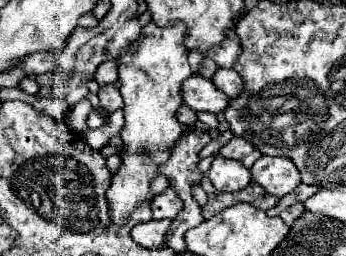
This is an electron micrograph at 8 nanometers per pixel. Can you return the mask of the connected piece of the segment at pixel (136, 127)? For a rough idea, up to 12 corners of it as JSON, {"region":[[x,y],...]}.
{"region":[[149,23],[119,57],[123,167],[107,191],[127,223],[183,133],[183,25]]}

